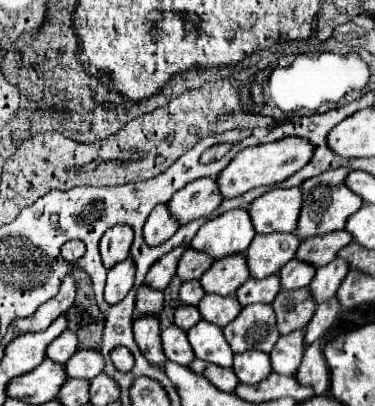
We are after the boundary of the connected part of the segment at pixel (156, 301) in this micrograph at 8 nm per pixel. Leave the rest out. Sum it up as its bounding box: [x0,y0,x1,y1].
[135,285,163,319]

